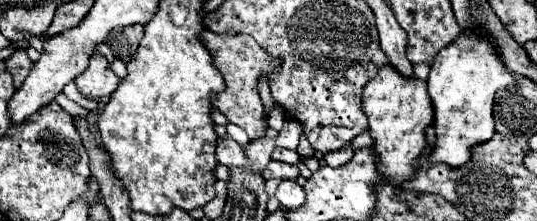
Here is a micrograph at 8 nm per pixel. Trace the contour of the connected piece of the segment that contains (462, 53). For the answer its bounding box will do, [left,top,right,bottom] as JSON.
[427,31,515,169]

